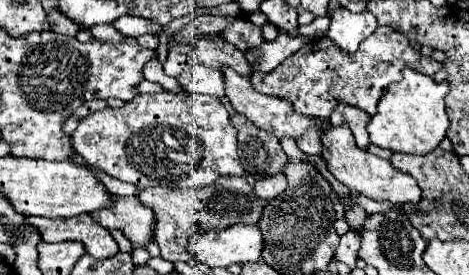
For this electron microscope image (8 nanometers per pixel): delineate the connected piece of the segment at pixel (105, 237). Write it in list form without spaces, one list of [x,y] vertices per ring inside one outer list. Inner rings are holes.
[[[88,213],[74,215],[72,219],[46,219],[32,217],[28,223],[36,225],[42,241],[60,243],[60,241],[80,241],[86,245],[86,251],[96,259],[106,259],[118,255],[118,243],[108,229],[100,227]]]

